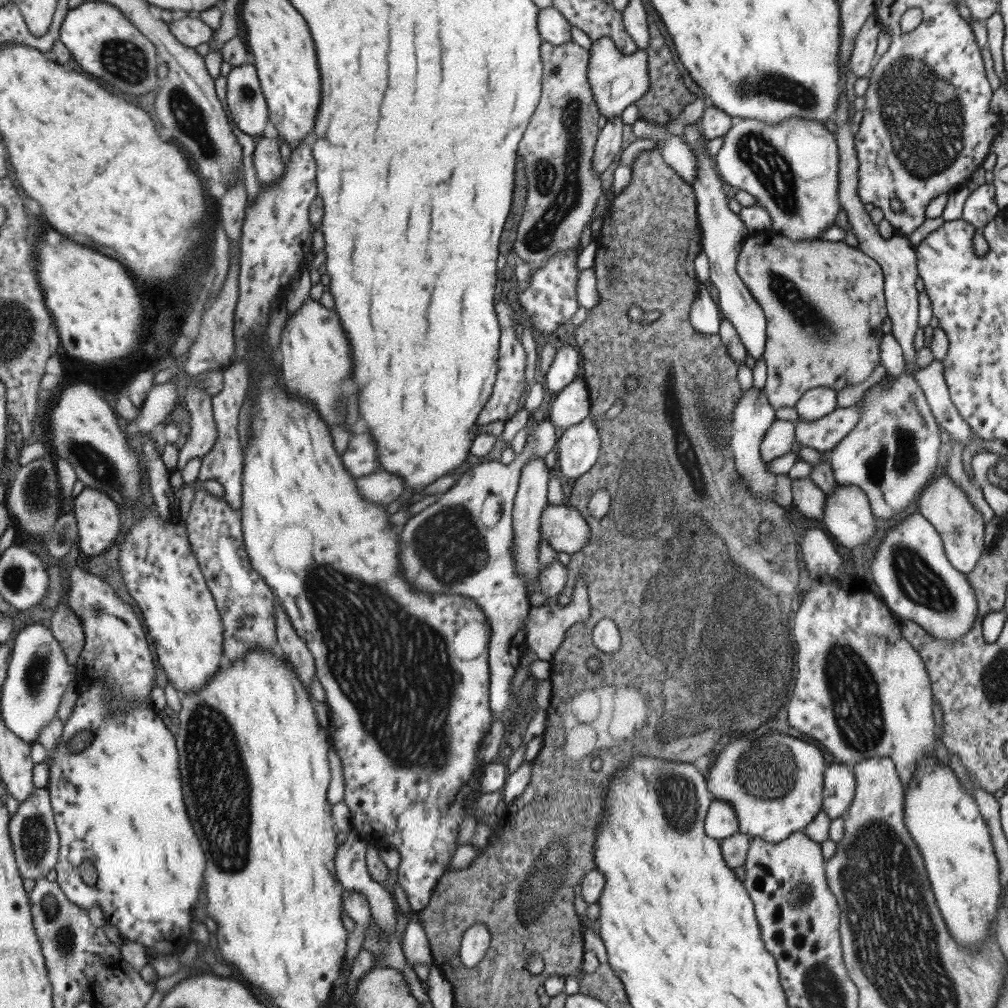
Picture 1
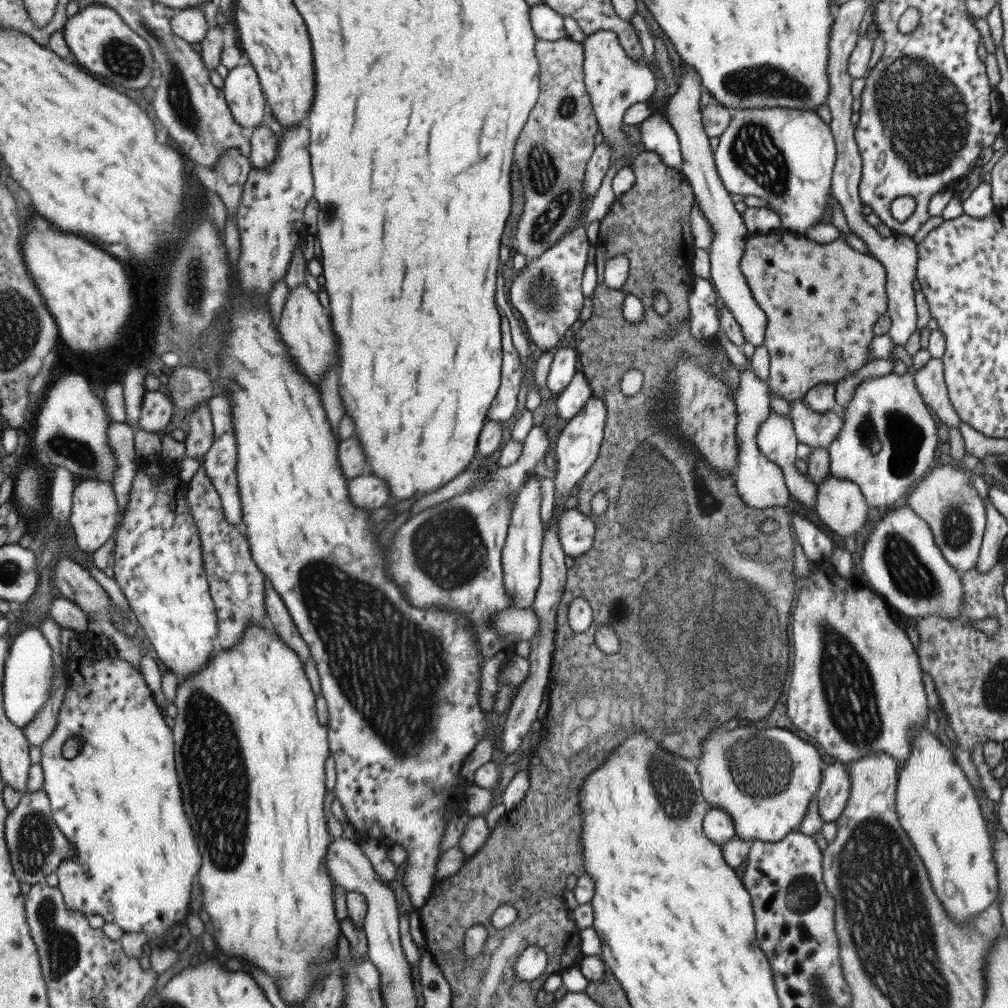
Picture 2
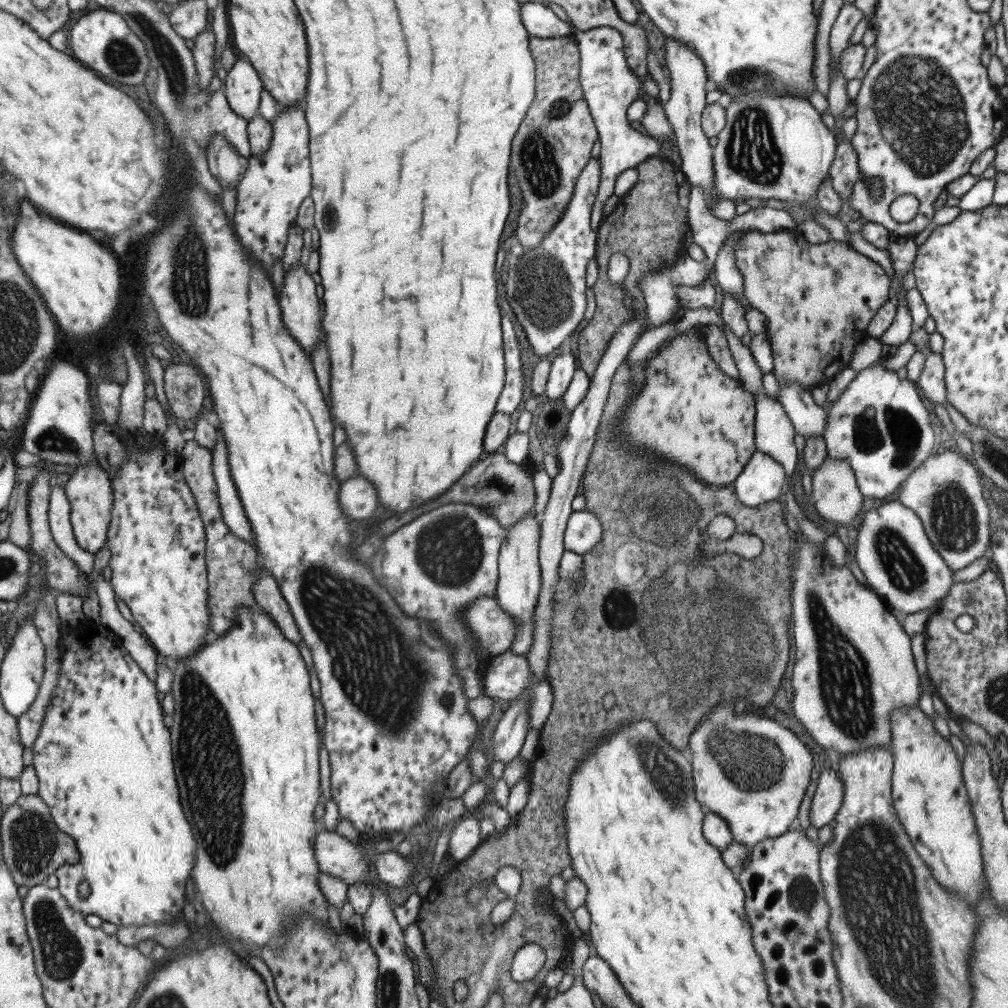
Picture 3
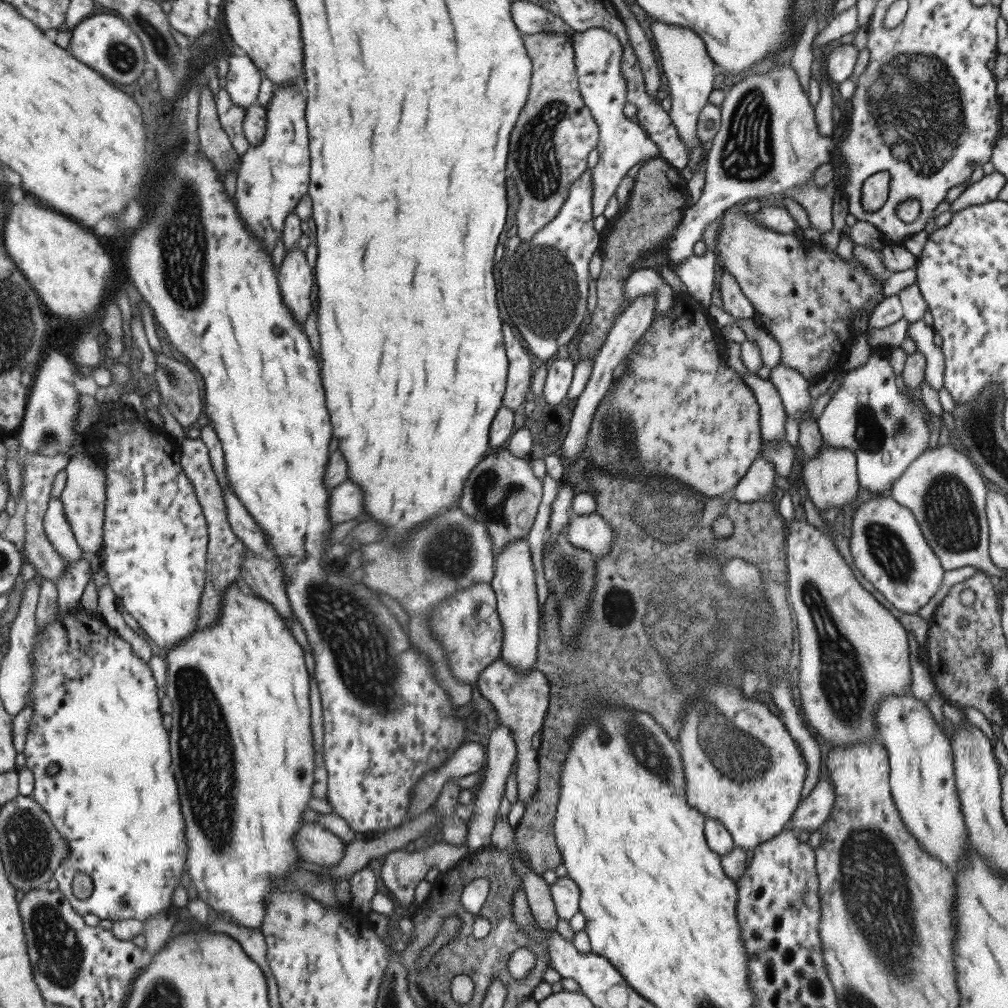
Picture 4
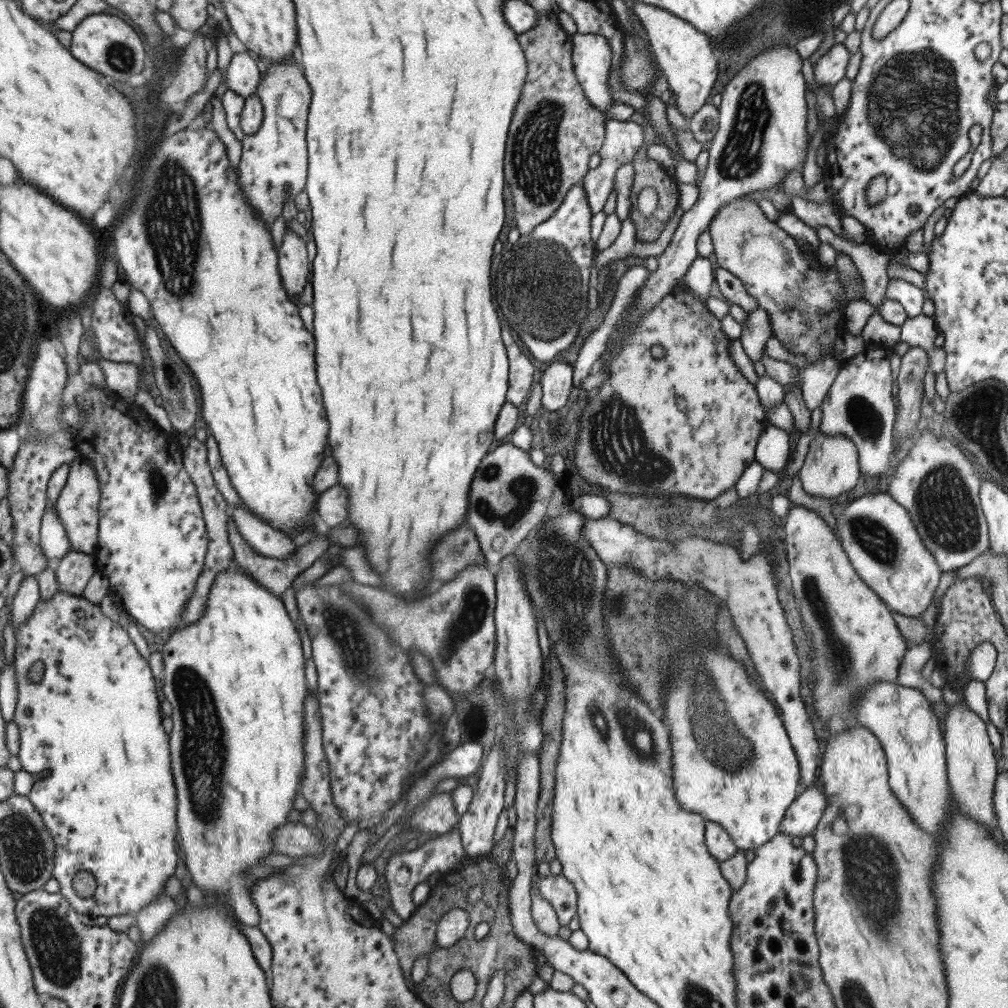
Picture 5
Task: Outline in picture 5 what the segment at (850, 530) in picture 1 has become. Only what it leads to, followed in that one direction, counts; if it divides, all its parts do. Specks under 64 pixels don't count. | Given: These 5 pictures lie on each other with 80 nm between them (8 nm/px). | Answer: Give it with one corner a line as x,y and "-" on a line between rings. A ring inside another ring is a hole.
818,431
808,444
807,453
797,475
806,494
821,496
829,501
849,492
855,486
859,473
855,445
846,436
826,435

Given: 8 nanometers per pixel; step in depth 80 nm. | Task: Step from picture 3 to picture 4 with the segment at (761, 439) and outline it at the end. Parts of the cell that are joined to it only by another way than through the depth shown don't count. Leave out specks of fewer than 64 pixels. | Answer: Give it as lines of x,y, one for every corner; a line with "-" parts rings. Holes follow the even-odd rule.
748,373
738,374
739,379
751,389
759,407
760,433
763,443
780,443
784,438
784,406
779,393
768,380

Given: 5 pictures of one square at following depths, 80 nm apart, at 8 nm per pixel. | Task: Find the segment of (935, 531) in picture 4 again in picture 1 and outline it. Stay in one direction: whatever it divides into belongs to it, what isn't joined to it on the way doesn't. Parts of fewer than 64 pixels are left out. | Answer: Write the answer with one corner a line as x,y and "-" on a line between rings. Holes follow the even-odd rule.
945,473
942,476
933,477
916,497
917,513
921,514
937,531
941,539
945,556
951,566
967,574
977,564
983,549
983,518
975,510
959,487

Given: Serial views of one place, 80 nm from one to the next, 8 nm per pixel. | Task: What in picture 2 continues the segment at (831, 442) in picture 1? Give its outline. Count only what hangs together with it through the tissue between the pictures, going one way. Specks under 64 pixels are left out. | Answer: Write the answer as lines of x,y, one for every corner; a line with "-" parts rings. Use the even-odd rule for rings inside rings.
803,397
790,400
788,404
788,416
790,416
797,442
810,447
827,448
842,425
839,409
818,413
808,407

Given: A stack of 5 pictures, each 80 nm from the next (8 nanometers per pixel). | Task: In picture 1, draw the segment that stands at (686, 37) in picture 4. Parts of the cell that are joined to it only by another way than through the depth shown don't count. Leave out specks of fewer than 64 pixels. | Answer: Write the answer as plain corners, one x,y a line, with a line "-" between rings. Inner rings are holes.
695,121
684,127
682,138
684,143
694,152
696,156
696,177
690,184
696,202
696,217
701,232
701,251
708,258
709,282
715,286
717,291
718,310
736,330
739,340
745,347
750,362
763,358
764,342
766,339
766,318
761,308
757,306
751,297
751,293
735,272
737,254
741,249
741,243
747,238
745,225
738,214
733,213
727,207
727,197
723,193
721,182
713,170
713,162
709,159
708,151
704,147
701,134
697,130

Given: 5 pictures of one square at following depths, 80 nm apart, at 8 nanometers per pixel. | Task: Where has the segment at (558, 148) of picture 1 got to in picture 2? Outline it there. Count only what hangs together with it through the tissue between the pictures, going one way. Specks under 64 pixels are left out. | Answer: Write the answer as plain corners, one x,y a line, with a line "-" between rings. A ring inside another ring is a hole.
537,39
534,45
538,62
539,94
530,110
527,122
517,136
513,149
513,162
519,164
519,178
523,186
523,212
515,230
516,254
525,260
539,257
557,239
563,238
576,221
582,204
582,178
585,165
594,151
593,140
598,126
582,79
583,47
579,42
566,39
549,42

